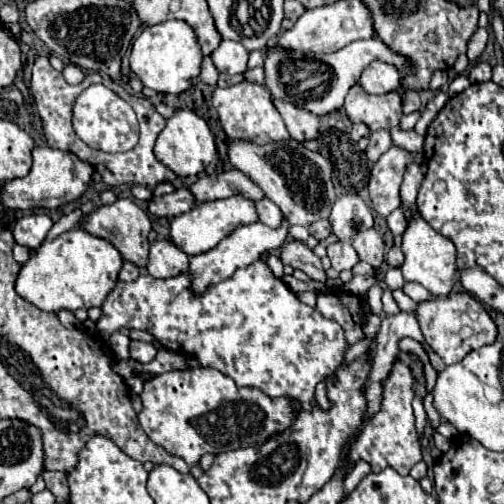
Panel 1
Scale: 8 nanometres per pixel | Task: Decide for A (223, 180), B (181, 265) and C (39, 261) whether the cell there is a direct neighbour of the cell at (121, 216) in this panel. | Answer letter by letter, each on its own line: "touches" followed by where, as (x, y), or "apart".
A: apart
B: touches (147, 256)
C: touches (105, 239)

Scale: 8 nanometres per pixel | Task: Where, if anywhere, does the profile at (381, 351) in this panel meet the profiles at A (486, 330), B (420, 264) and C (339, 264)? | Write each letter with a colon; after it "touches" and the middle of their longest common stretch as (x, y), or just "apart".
A: touches (419, 327)
B: apart
C: apart

